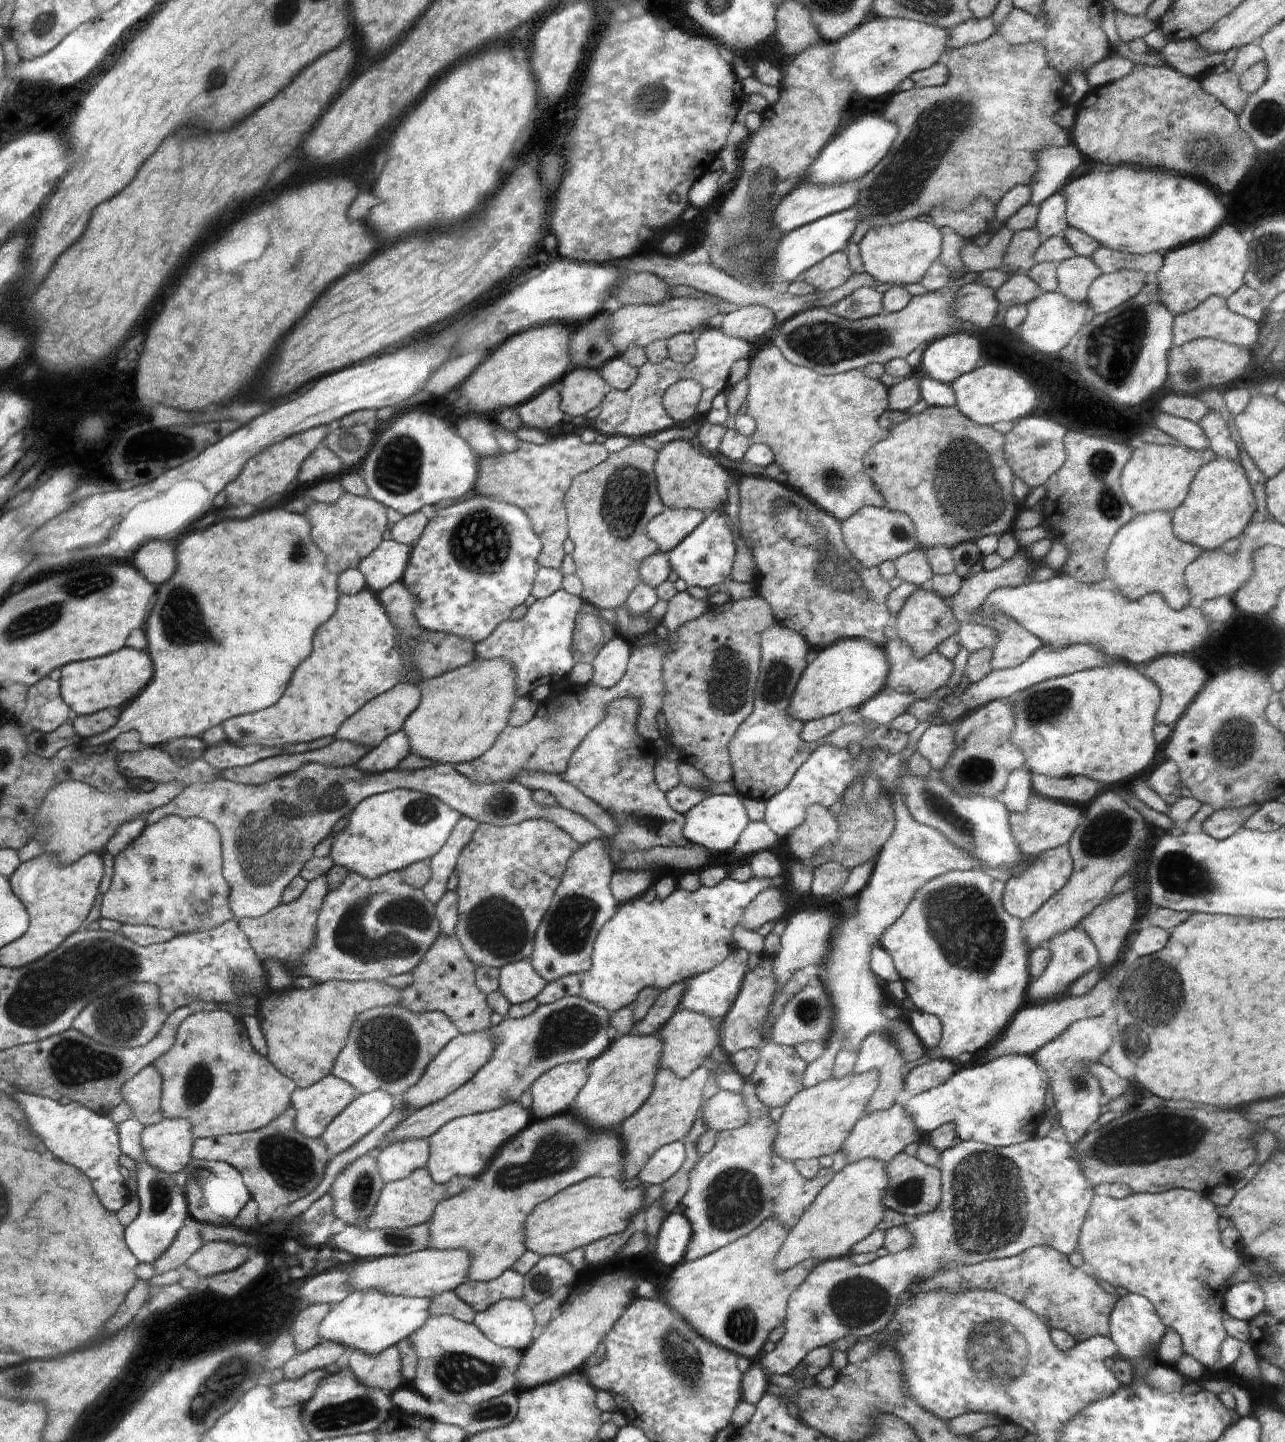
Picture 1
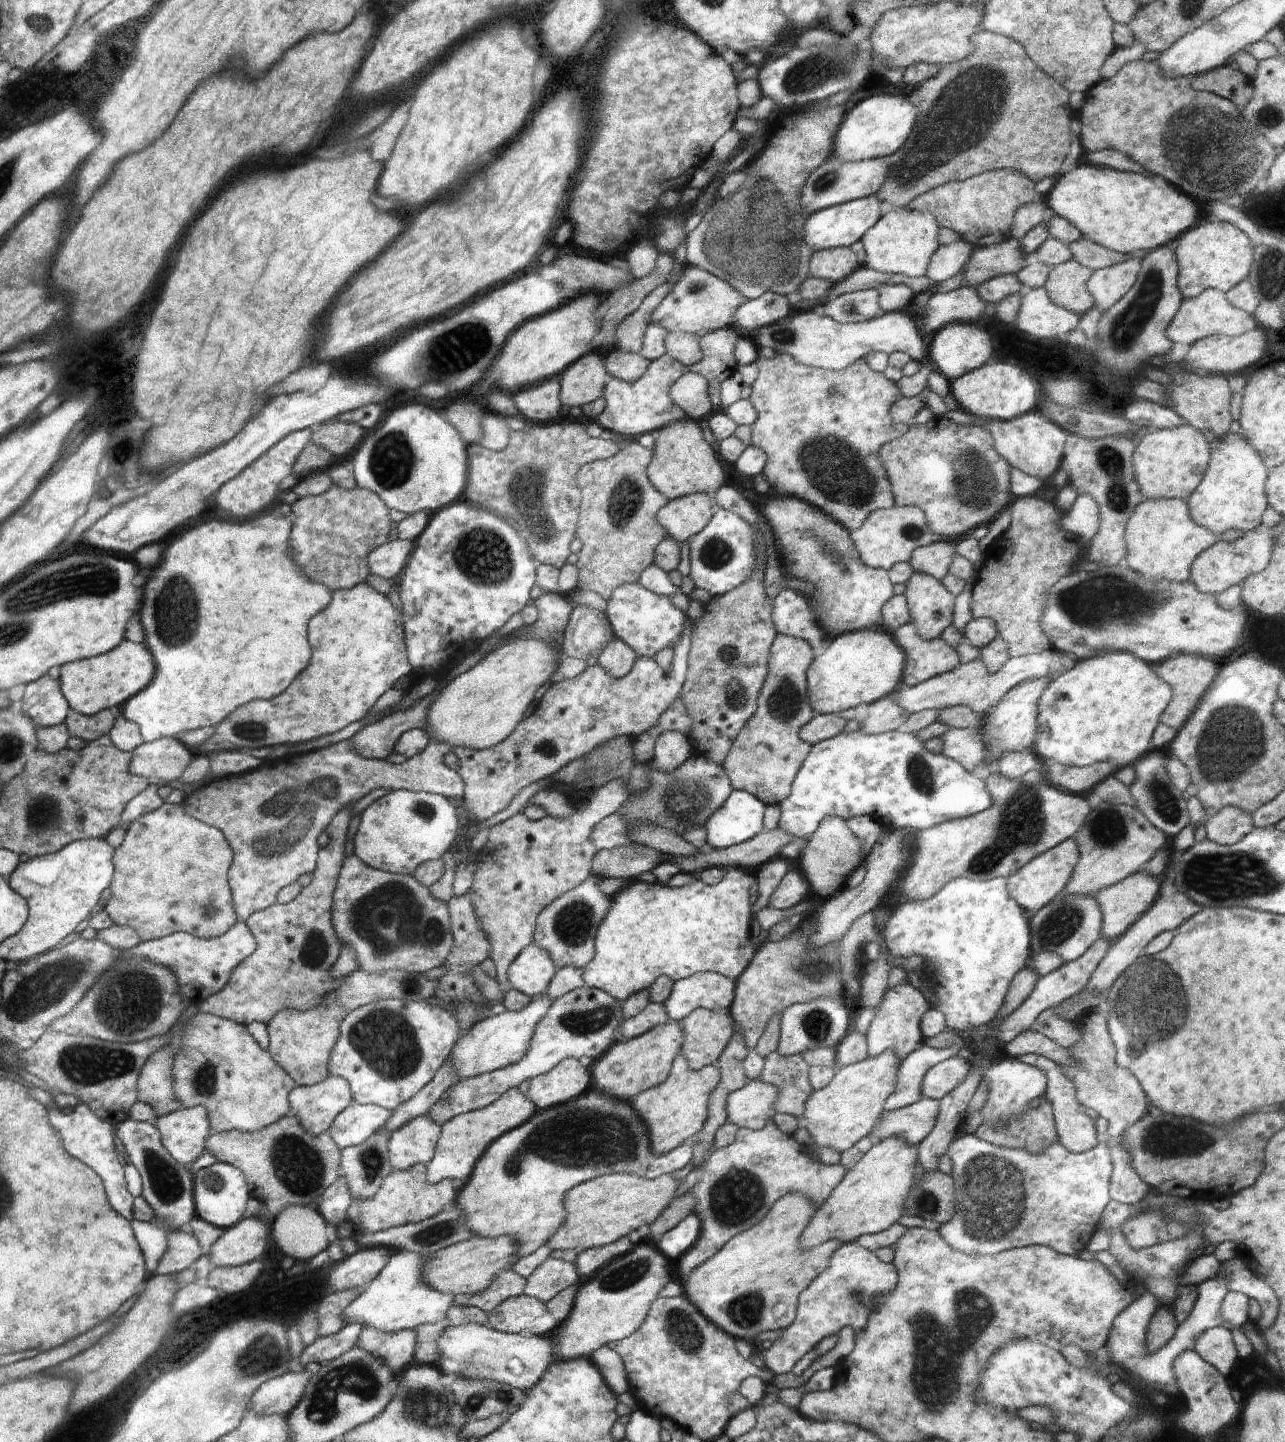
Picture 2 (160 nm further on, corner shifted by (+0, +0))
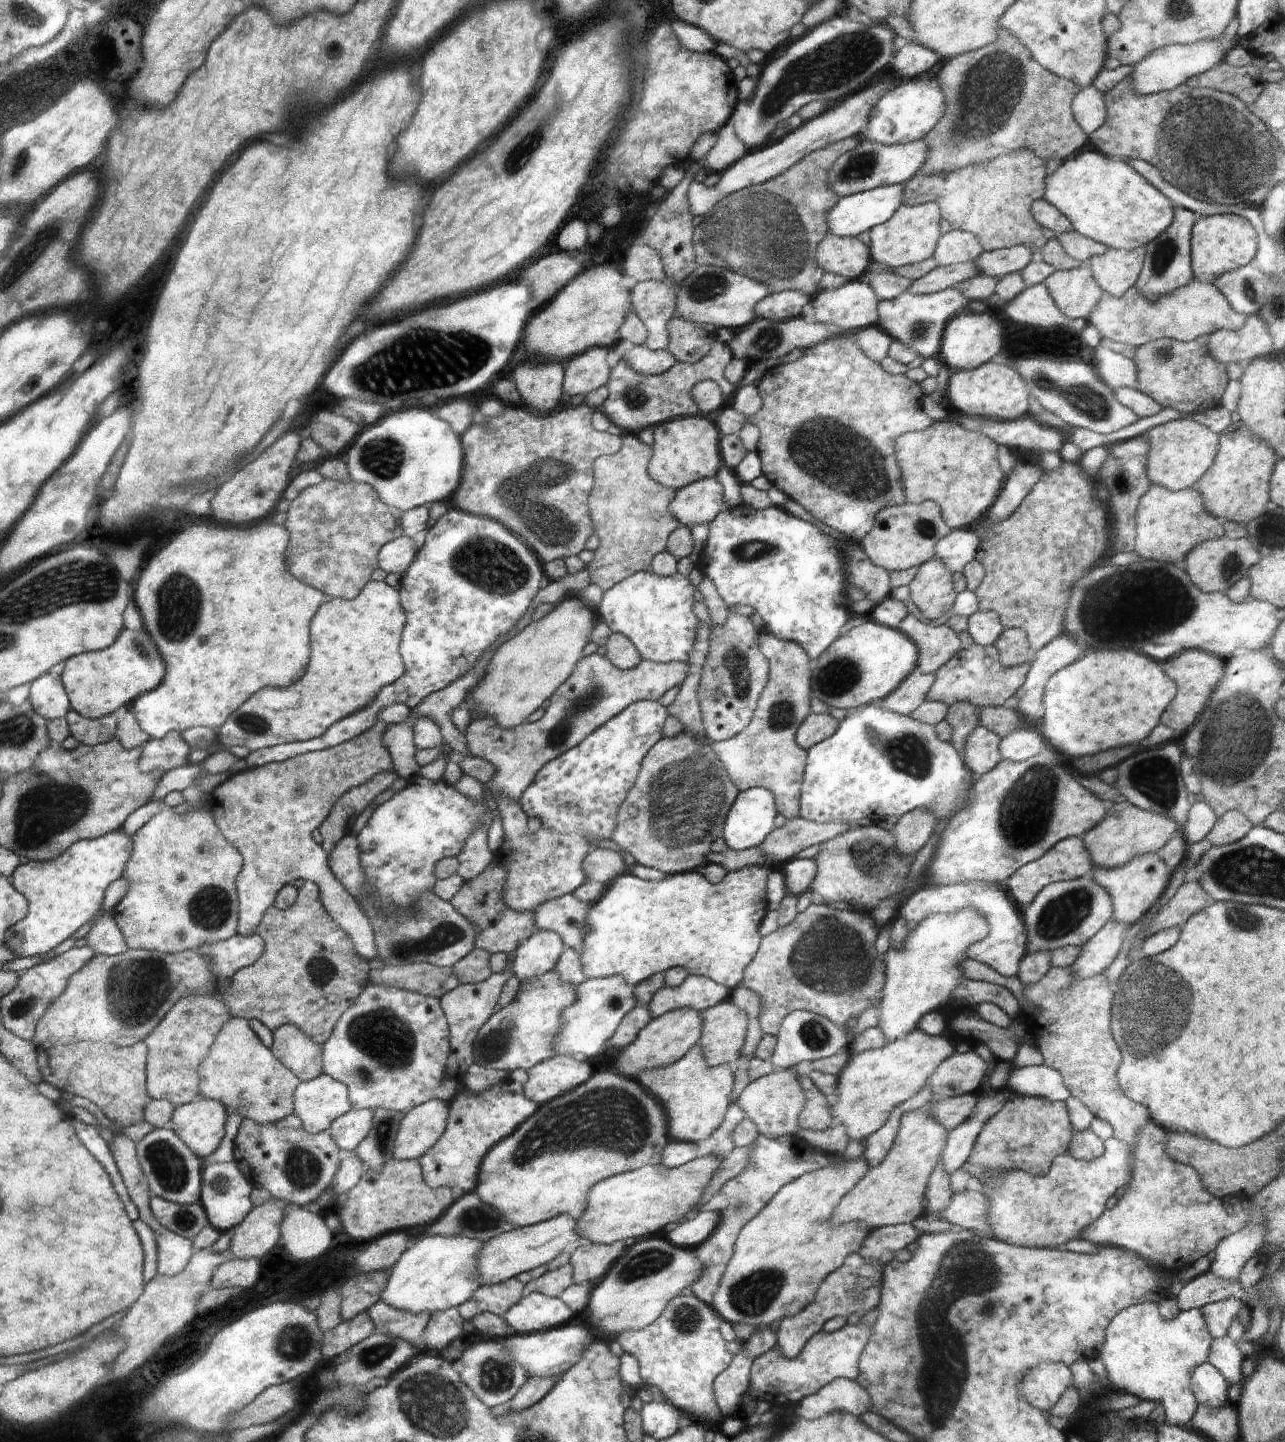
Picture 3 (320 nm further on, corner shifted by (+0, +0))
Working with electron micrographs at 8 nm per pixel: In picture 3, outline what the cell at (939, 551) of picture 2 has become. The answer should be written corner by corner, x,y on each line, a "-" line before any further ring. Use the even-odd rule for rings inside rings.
974,528
954,529
939,540
935,548
935,558
943,561
954,574
975,559
978,546
980,546
980,540

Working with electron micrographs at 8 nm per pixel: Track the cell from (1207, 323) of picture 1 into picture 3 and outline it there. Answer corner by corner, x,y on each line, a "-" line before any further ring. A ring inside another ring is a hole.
1192,280
1171,295
1162,295
1155,301
1145,300
1141,290
1134,286
1121,297
1103,291
1100,303
1091,312
1088,324
1095,326
1101,335
1098,347
1111,349
1112,342
1142,346
1157,339
1169,338
1182,342
1210,336
1220,329
1238,330
1248,319
1237,313
1226,297
1212,284

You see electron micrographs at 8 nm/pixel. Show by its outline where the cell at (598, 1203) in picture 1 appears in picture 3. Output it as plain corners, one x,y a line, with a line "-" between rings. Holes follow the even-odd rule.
710,1153
696,1157
679,1167
648,1165
634,1172
620,1173
601,1180
591,1188
588,1208
577,1220
577,1231
582,1243
592,1242
603,1245
625,1241
628,1238
652,1237
668,1222
682,1221
690,1212
697,1210
704,1188
708,1186
714,1172
720,1168
724,1158

